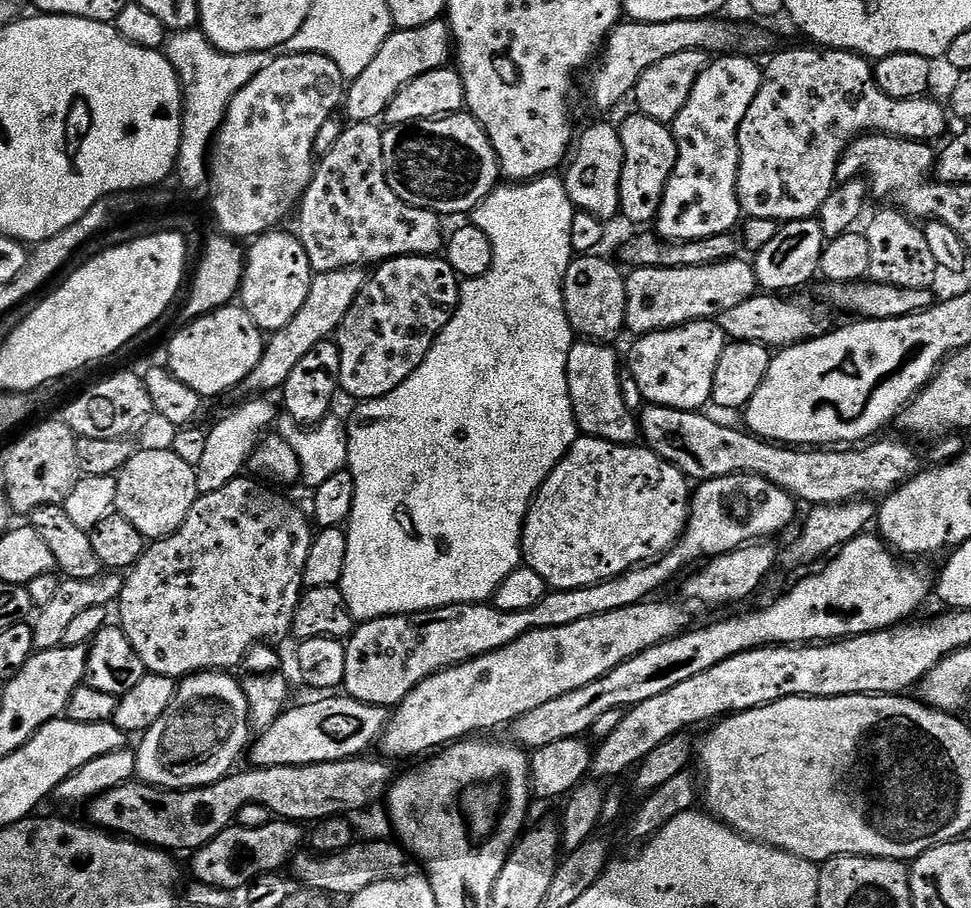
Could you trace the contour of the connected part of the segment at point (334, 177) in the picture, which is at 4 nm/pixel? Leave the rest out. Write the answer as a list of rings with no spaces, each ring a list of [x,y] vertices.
[[[376,122],[349,123],[333,148],[326,155],[319,157],[310,186],[298,205],[298,235],[310,258],[313,273],[343,268],[363,269],[364,264],[379,266],[384,261],[399,256],[434,256],[445,247],[446,228],[444,232],[443,226],[440,225],[441,217],[425,208],[415,208],[402,202],[402,198],[398,198],[398,194],[390,190],[390,182],[384,173],[385,129],[379,128],[380,126]]]

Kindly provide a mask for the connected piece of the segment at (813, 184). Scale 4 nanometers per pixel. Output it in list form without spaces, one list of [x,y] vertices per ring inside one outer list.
[[[816,46],[777,51],[763,69],[764,85],[758,90],[740,127],[740,169],[736,193],[741,213],[748,218],[777,222],[815,217],[837,187],[836,171],[849,144],[865,134],[896,136],[899,140],[936,142],[948,128],[949,113],[933,98],[890,98],[876,81],[873,65],[854,52],[821,50]]]

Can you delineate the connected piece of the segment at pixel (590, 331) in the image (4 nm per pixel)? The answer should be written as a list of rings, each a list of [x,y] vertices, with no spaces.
[[[580,254],[573,259],[564,279],[564,305],[577,337],[597,342],[616,342],[626,325],[626,276],[600,254]]]

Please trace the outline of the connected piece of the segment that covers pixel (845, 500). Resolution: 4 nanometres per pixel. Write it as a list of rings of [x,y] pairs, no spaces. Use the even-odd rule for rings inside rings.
[[[657,404],[640,409],[638,432],[650,451],[682,470],[689,481],[703,482],[745,472],[766,478],[797,501],[805,500],[808,506],[849,504],[874,496],[883,498],[918,472],[915,450],[900,440],[877,439],[872,442],[877,444],[869,443],[855,450],[801,450],[762,440],[740,428],[718,426],[703,411],[687,412]]]

